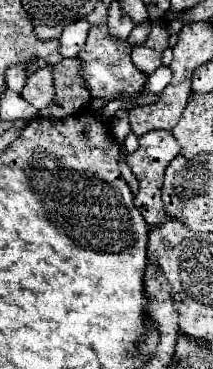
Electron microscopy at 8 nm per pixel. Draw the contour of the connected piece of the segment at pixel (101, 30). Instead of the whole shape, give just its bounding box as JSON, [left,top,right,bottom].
[78,26,146,100]

